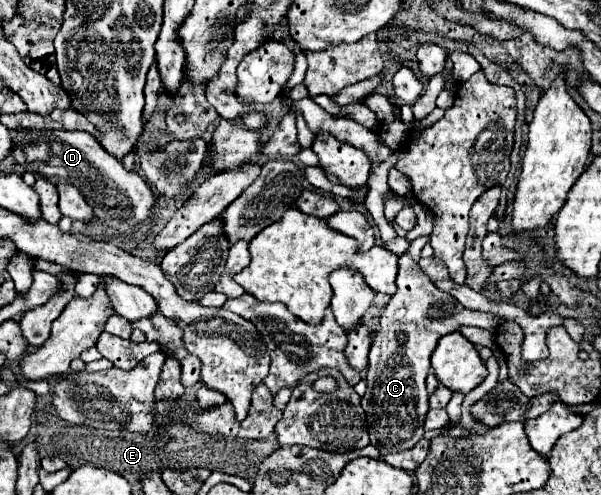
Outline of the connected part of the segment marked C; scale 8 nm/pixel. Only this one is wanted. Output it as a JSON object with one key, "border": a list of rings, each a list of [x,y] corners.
{"border":[[[400,255],[396,283],[398,291],[386,305],[380,317],[380,329],[374,335],[366,371],[368,391],[362,397],[370,443],[380,455],[412,449],[424,437],[424,417],[428,413],[426,375],[438,339],[446,333],[458,331],[460,325],[478,325],[494,331],[502,323],[496,315],[460,307],[460,303],[452,299],[452,295],[440,291],[408,255]]]}

